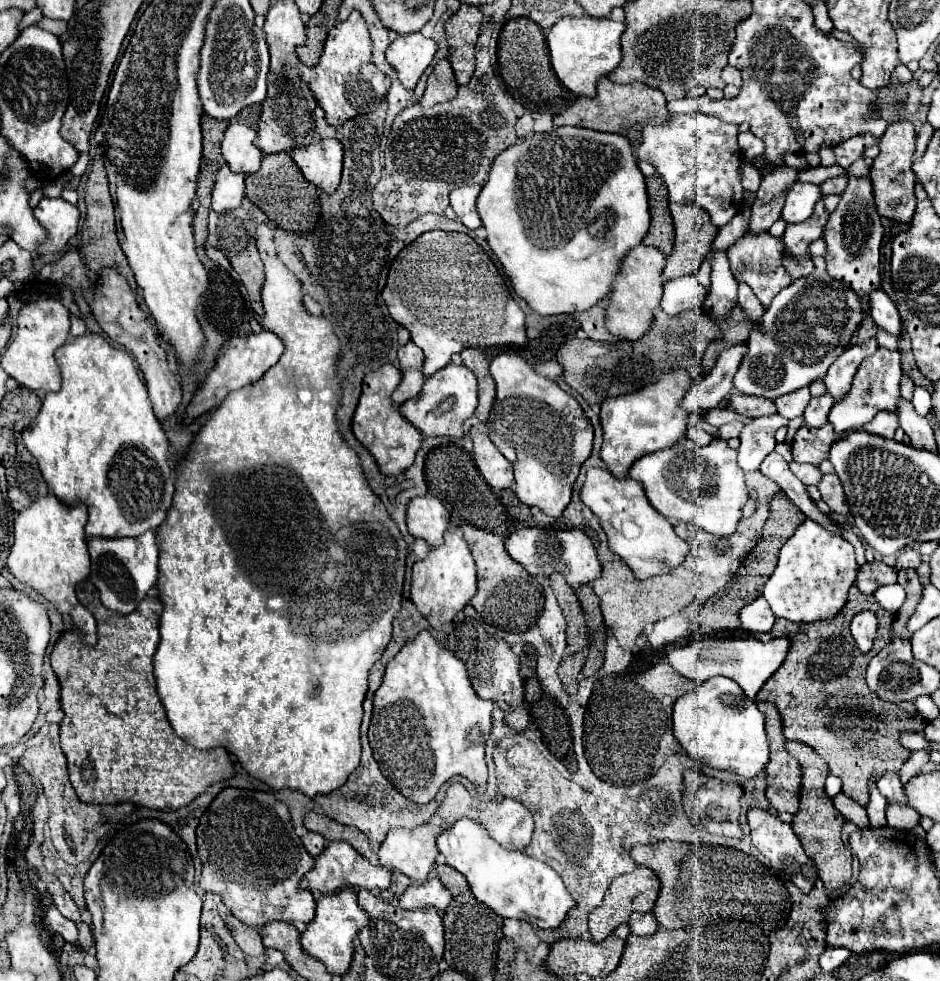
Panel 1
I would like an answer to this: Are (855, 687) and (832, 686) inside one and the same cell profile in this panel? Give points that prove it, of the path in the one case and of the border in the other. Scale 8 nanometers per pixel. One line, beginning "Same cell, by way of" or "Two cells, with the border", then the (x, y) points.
Same cell, by way of (843, 682)

